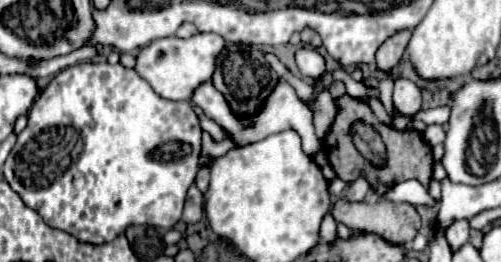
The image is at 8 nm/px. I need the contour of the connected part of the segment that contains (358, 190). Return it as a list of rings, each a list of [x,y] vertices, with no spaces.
[[[357,178],[353,184],[349,184],[347,192],[345,192],[345,198],[349,202],[363,202],[369,194],[369,184],[365,178]]]

